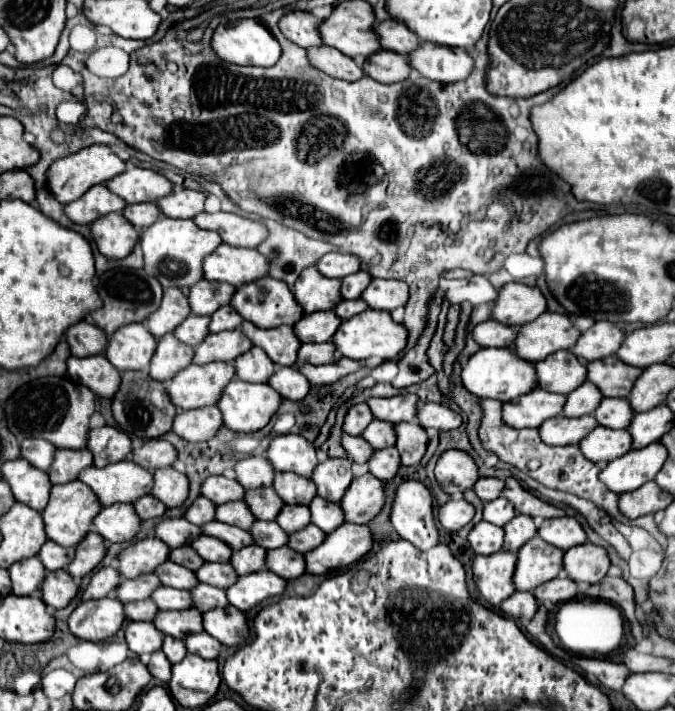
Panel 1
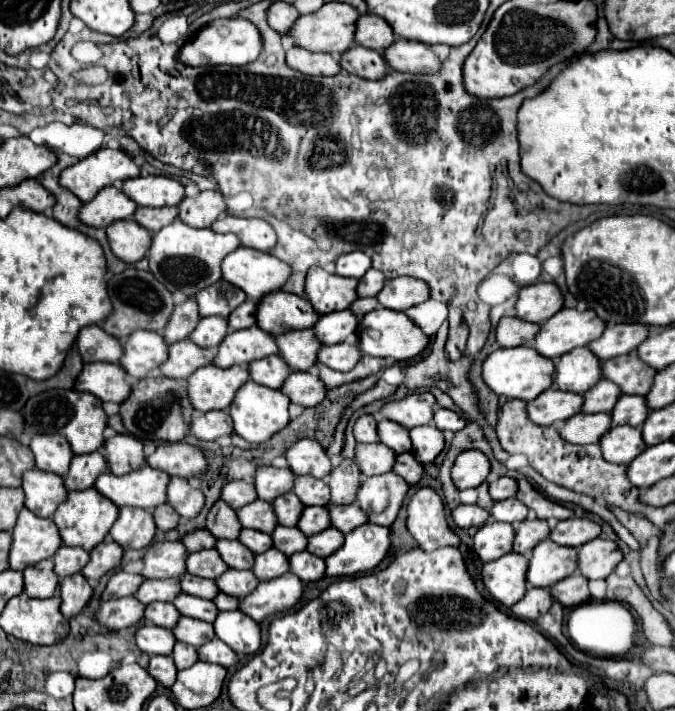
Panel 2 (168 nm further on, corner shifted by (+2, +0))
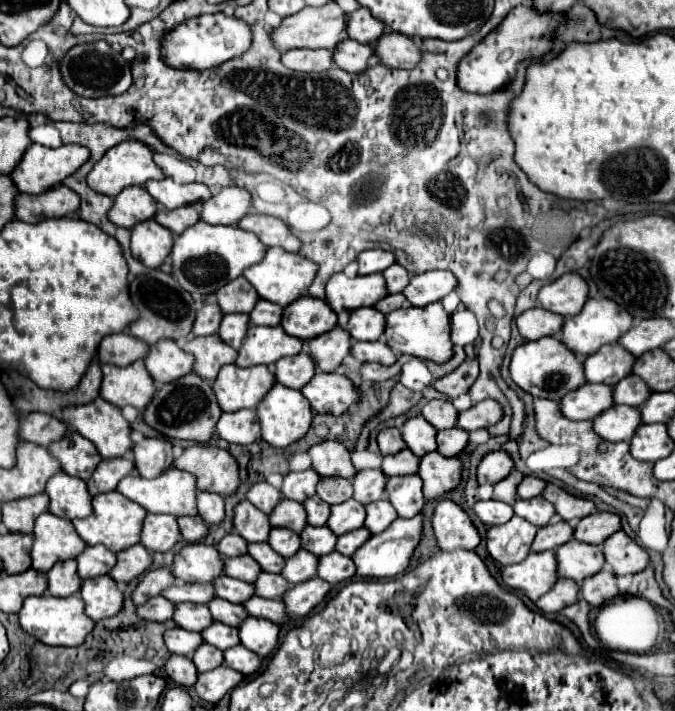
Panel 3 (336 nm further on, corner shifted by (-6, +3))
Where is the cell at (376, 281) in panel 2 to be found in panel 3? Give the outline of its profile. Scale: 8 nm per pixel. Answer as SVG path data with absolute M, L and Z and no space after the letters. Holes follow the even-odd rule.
M392 264L392 266L386 268L382 274L384 274L384 278L386 278L388 294L402 292L404 286L408 286L408 282L410 282L410 274L408 274L400 264Z

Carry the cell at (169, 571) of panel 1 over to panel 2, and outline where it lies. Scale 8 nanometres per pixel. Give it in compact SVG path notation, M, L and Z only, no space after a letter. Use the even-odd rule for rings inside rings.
M186 573L180 579L180 585L182 585L184 593L200 597L200 599L210 599L212 601L212 597L216 597L216 593L220 593L216 589L216 581L214 579L202 579L202 577L194 577L190 573Z

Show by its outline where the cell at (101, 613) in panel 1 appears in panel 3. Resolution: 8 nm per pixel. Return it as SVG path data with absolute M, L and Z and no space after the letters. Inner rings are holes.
M154 596L146 604L136 606L136 614L152 622L166 622L168 618L172 618L172 610L174 610L174 604L162 596Z

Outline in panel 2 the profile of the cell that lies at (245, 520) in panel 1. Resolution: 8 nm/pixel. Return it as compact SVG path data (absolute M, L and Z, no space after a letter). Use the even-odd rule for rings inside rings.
M256 499L254 503L248 503L236 513L240 523L248 529L256 529L264 533L272 533L272 529L276 529L276 513L272 513L272 503L268 501Z

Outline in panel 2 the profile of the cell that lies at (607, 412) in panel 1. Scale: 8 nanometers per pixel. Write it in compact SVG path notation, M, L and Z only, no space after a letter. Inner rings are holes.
M632 395L632 397L620 397L614 411L612 411L612 425L630 425L630 427L642 427L650 409L644 405L644 397Z

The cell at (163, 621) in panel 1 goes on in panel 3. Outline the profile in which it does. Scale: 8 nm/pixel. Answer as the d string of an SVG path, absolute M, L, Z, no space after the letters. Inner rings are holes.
M212 622L212 626L208 626L206 630L200 632L204 642L220 648L220 650L226 650L228 646L236 646L240 644L240 638L238 638L238 630L232 628L232 626L226 626L222 622Z

